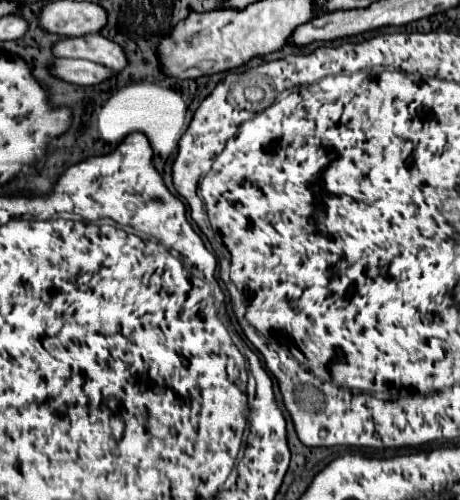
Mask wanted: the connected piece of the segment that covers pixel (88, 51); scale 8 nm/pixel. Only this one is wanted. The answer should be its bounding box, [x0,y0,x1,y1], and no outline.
[53,34,127,72]

